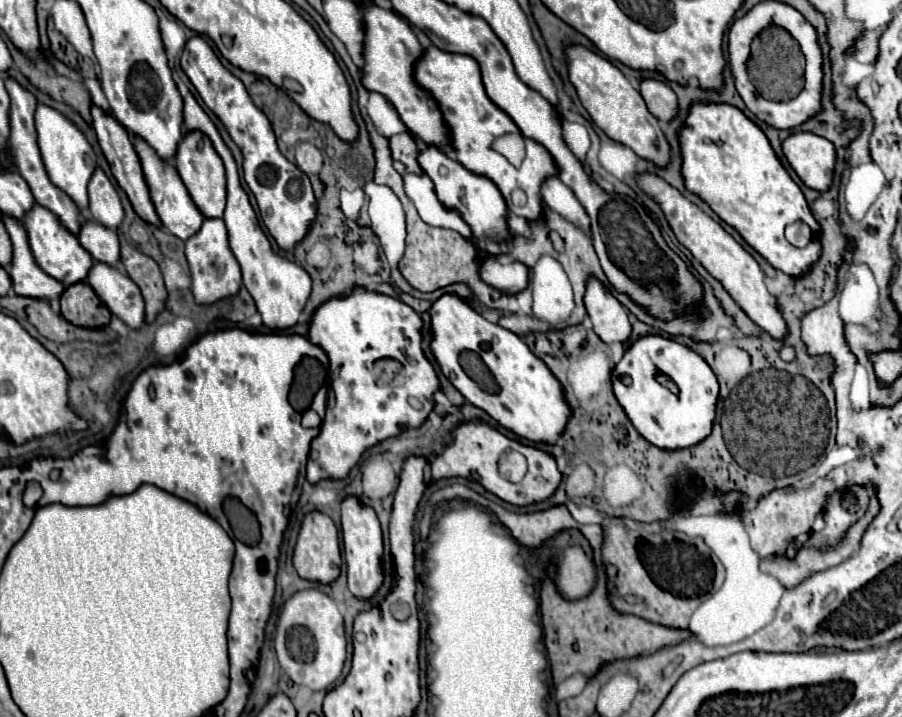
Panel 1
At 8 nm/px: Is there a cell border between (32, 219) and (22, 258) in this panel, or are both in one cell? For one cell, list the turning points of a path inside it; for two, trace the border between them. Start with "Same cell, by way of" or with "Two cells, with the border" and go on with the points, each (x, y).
Two cells, with the border (22, 221), (28, 234), (29, 246), (37, 264), (49, 276), (59, 280), (66, 287)

